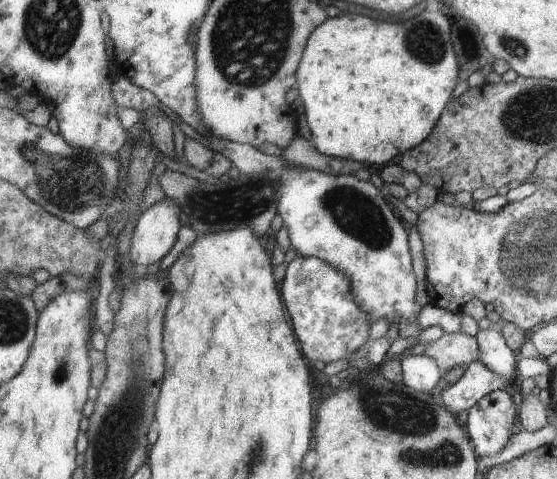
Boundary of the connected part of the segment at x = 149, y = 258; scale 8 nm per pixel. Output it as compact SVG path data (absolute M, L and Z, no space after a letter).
M166 197L141 214L127 252L133 266L143 265L151 269L169 254L182 227L179 209L173 198Z

